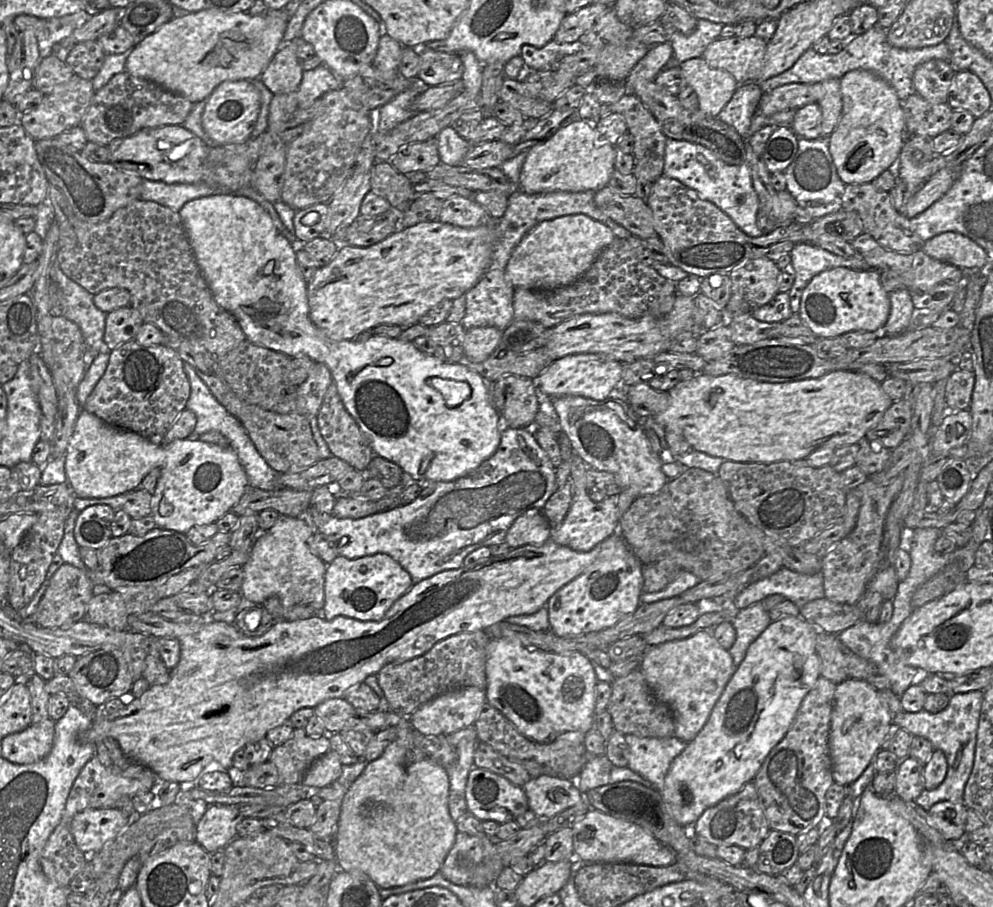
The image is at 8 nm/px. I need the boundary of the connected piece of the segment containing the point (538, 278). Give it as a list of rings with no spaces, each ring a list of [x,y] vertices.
[[[585,214],[542,221],[530,229],[514,248],[505,275],[514,288],[554,290],[569,286],[590,268],[599,253],[615,238],[611,228]]]

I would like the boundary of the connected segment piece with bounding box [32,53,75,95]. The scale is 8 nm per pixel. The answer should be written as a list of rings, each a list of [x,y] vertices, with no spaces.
[[[51,53],[39,62],[32,88],[47,95],[56,86],[67,82],[73,75],[75,74],[66,61],[60,60],[54,53]]]

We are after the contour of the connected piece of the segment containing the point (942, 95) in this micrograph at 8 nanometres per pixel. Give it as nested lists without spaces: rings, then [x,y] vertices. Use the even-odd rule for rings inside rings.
[[[932,59],[913,73],[916,93],[931,103],[948,103],[948,92],[956,71],[949,61]]]

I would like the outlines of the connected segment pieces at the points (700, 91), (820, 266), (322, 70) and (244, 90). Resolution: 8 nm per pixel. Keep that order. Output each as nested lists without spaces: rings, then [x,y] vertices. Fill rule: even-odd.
[[[702,57],[678,65],[687,86],[697,93],[699,110],[716,117],[731,100],[739,84],[727,71],[711,67]]]
[[[796,243],[790,252],[794,282],[789,290],[790,308],[798,314],[803,290],[817,274],[835,267],[870,269],[862,259],[848,260],[811,243]]]
[[[325,65],[303,71],[301,83],[296,91],[298,96],[298,109],[306,109],[325,93],[341,88],[340,80]]]
[[[248,80],[225,81],[205,100],[202,126],[214,142],[225,145],[245,143],[252,135],[260,112],[260,94]]]

